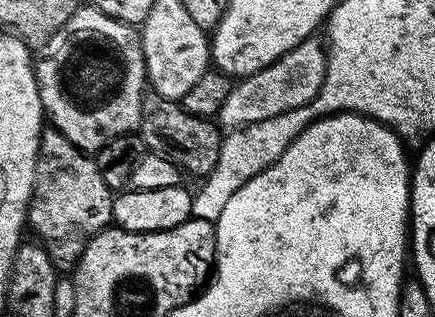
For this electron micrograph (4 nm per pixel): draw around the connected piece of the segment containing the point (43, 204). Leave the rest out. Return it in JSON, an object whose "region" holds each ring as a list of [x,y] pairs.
{"region":[[[54,130],[44,131],[39,137],[35,178],[30,188],[32,200],[27,208],[27,220],[31,223],[32,230],[39,235],[36,236],[38,243],[47,249],[47,253],[56,265],[63,266],[67,263],[70,265],[78,260],[79,253],[85,250],[85,246],[95,237],[96,232],[108,223],[113,189],[102,180],[94,159]]]}

